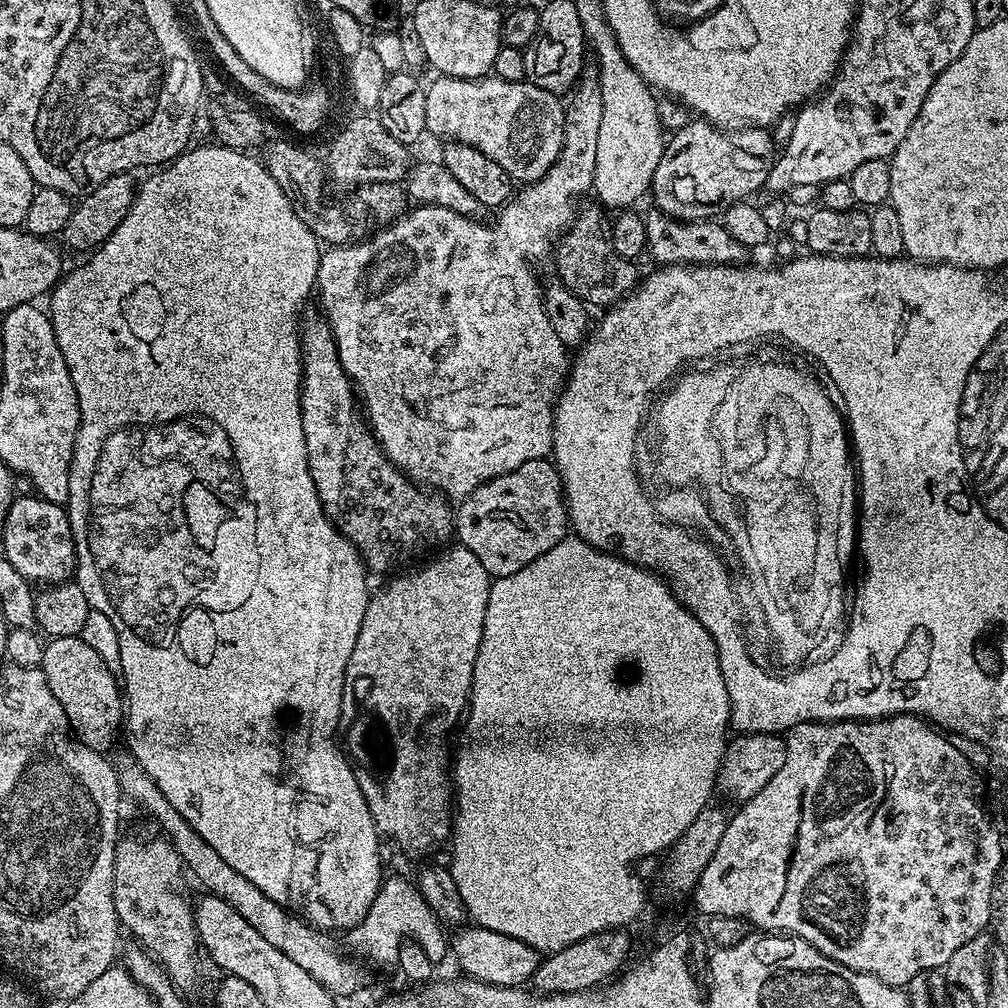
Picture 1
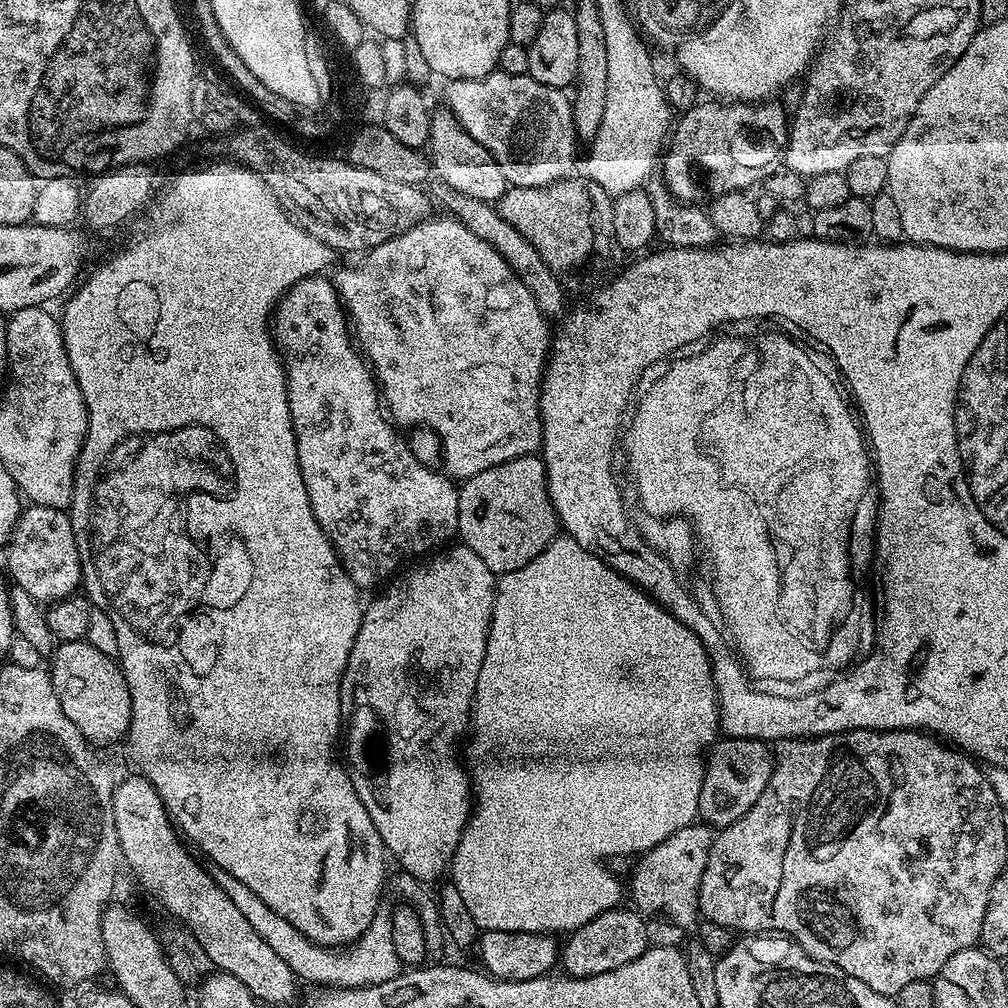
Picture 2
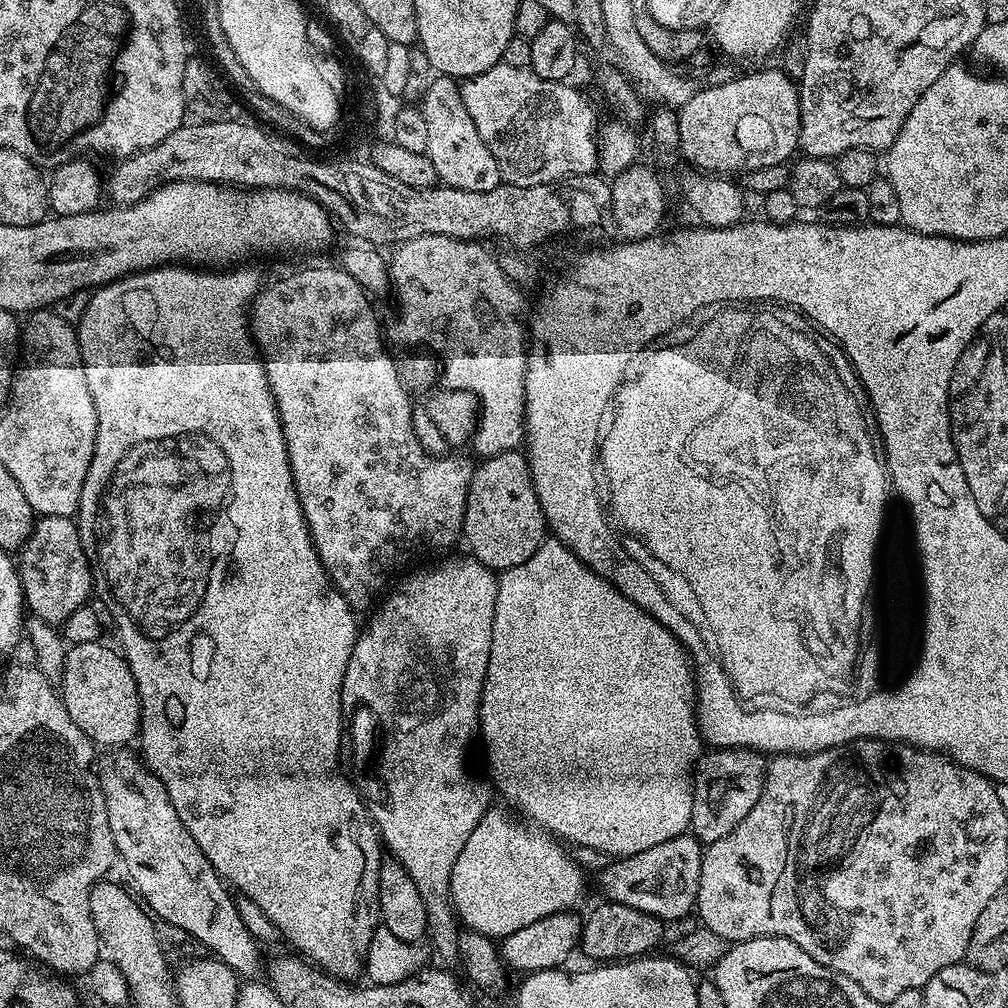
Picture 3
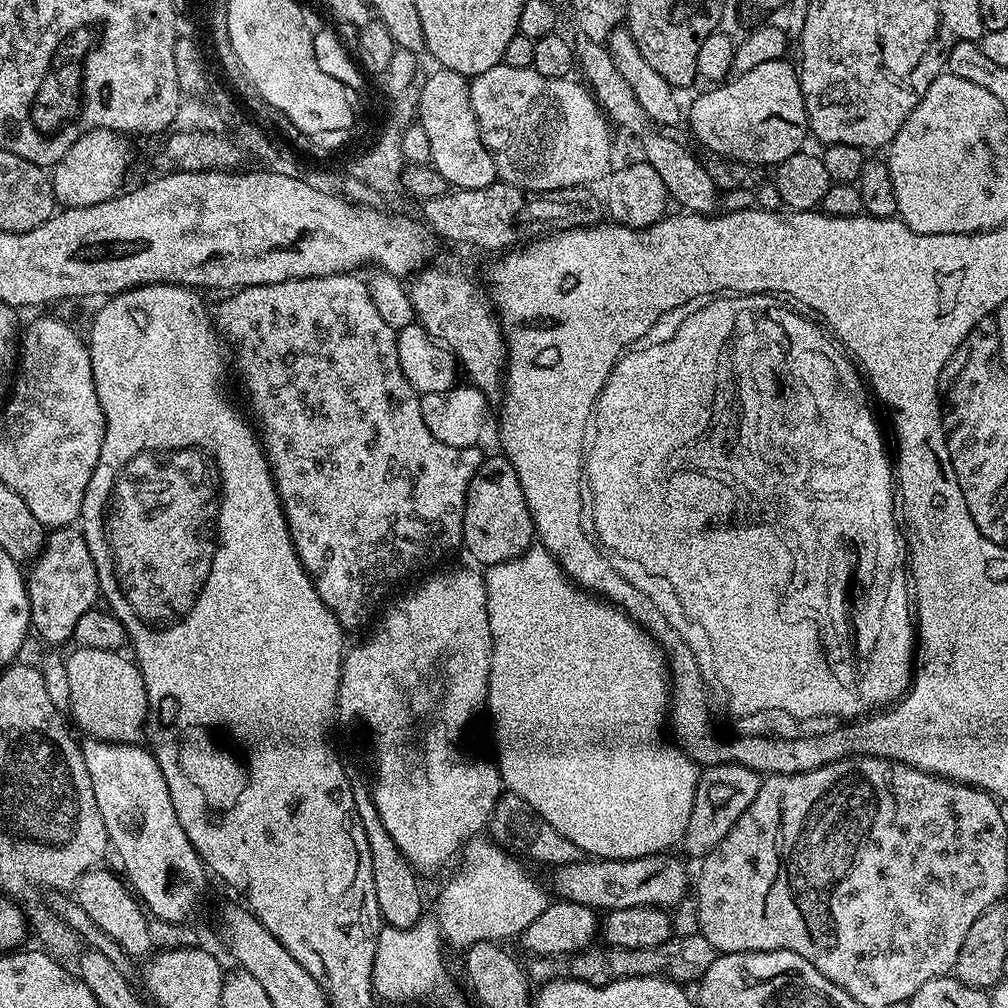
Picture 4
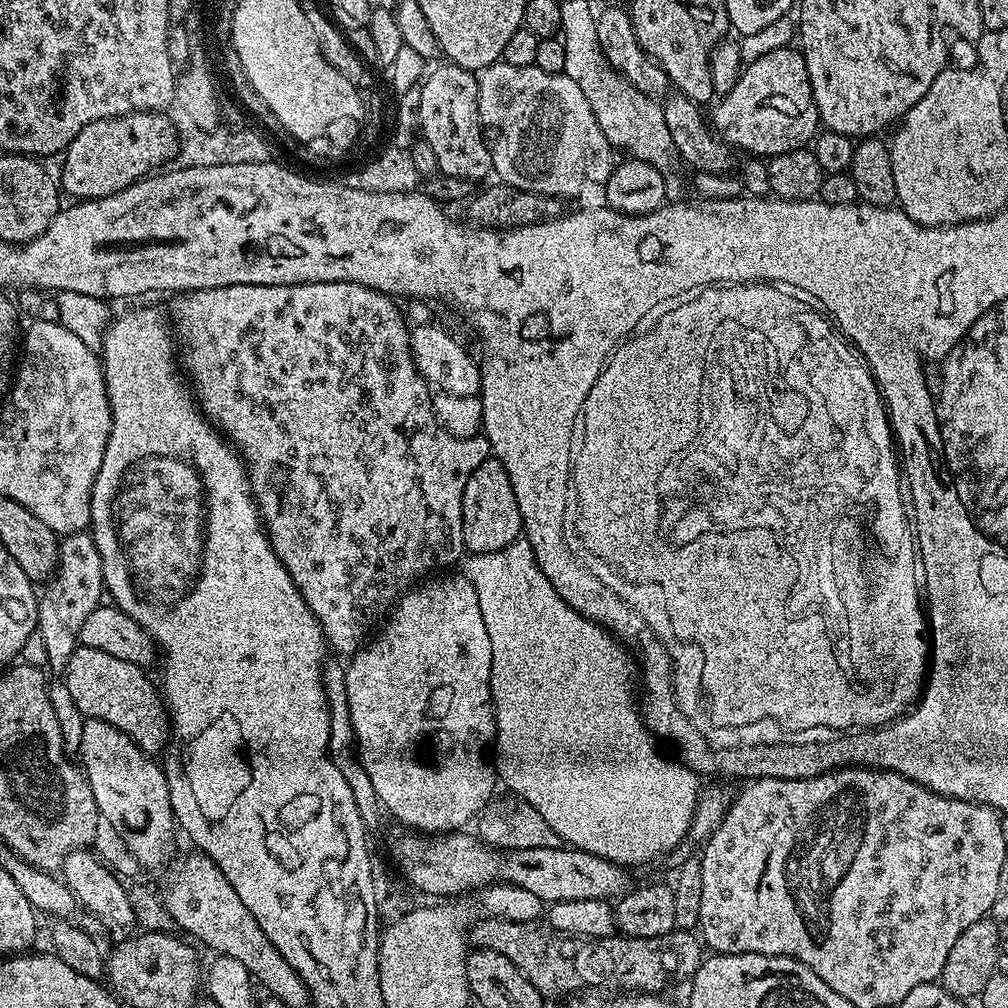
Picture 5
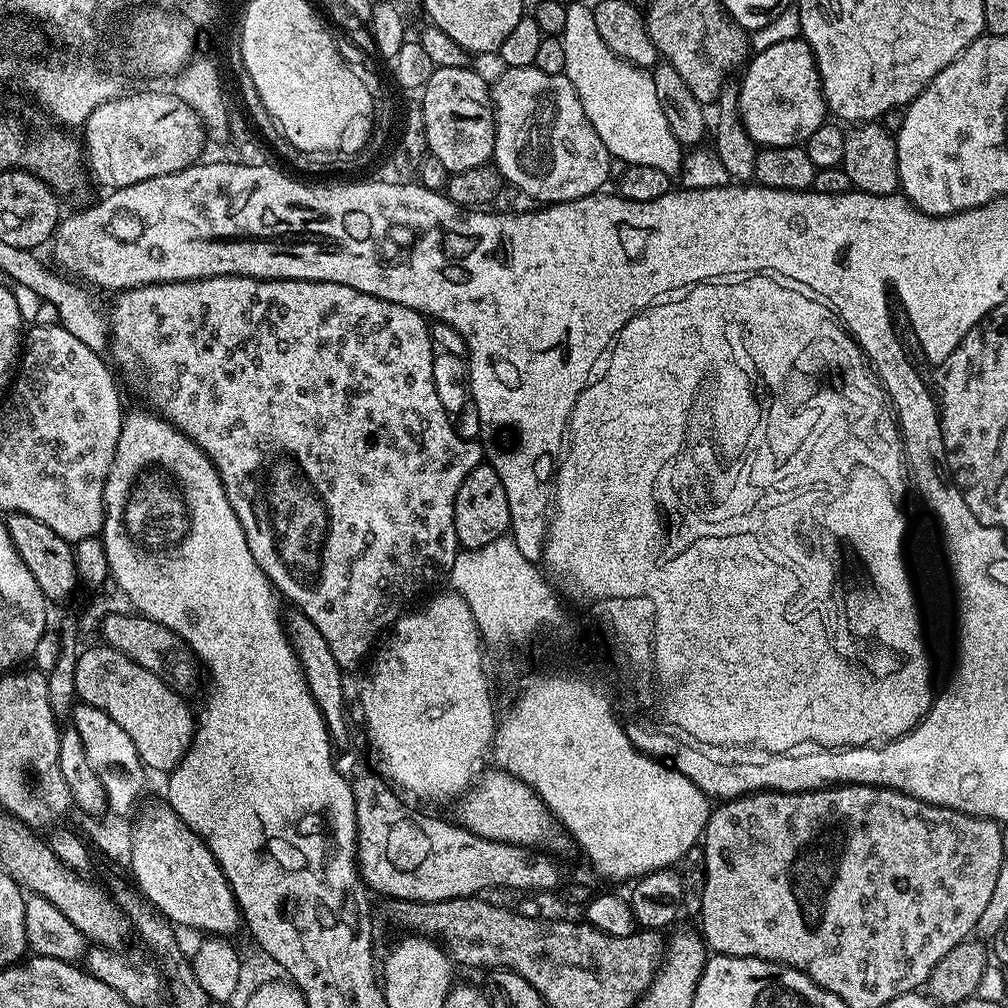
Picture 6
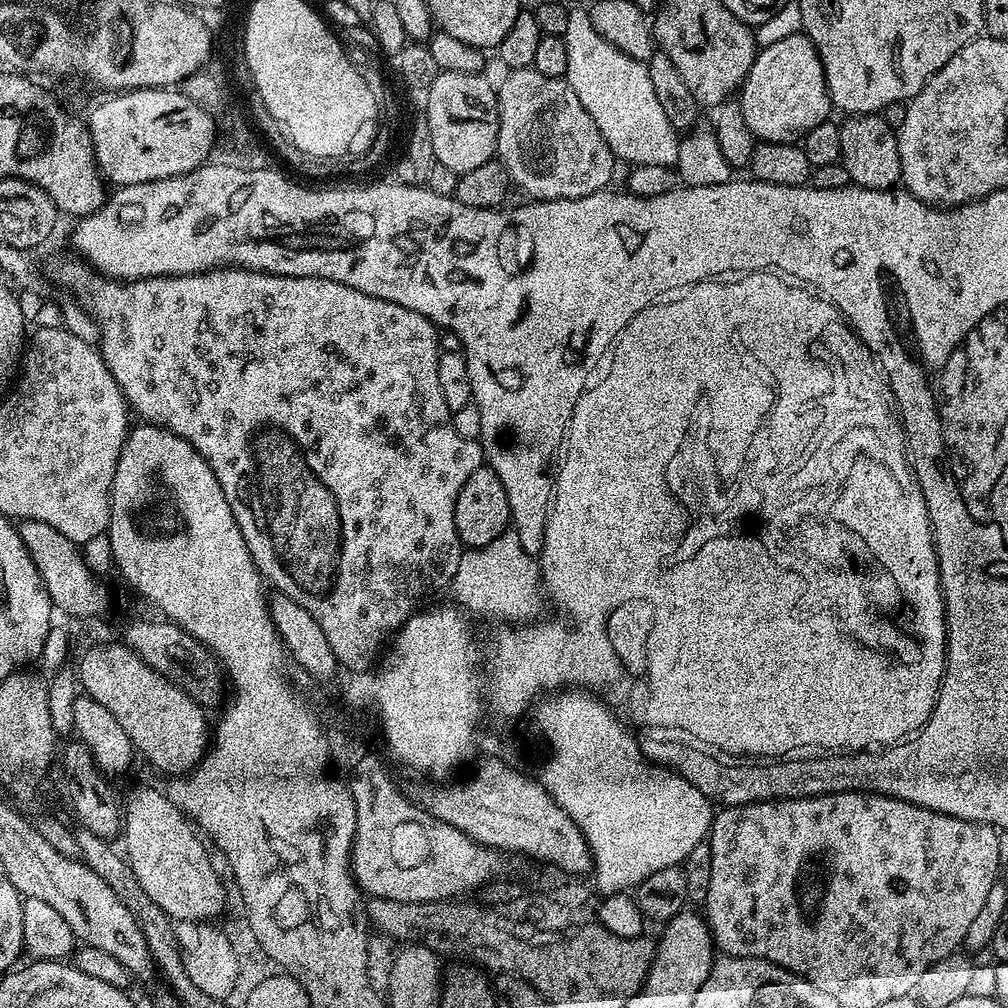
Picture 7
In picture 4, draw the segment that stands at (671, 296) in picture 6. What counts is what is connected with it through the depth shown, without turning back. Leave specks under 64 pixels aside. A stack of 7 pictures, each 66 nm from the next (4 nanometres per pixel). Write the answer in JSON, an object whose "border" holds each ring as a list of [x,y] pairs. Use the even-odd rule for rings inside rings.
{"border":[[[774,286],[758,290],[756,288],[715,288],[712,292],[696,292],[696,296],[687,296],[686,299],[680,300],[680,304],[672,304],[672,308],[664,308],[664,312],[657,314],[648,323],[648,328],[640,332],[640,336],[632,336],[632,340],[628,340],[628,352],[648,352],[648,348],[660,348],[660,344],[672,344],[672,340],[676,340],[676,336],[684,332],[684,324],[688,324],[692,316],[700,316],[704,308],[712,308],[712,304],[724,304],[724,300],[756,300],[756,296],[760,296],[760,300],[772,300],[772,304],[780,308],[780,312],[788,312],[788,316],[796,316],[796,320],[804,320],[804,324],[812,324],[812,328],[816,328],[816,332],[820,332],[820,336],[824,336],[824,340],[832,344],[832,352],[836,352],[836,356],[840,356],[840,360],[844,360],[844,364],[852,368],[852,376],[856,376],[856,384],[860,384],[860,392],[864,392],[864,408],[868,408],[868,416],[872,416],[872,428],[876,428],[876,436],[880,436],[880,452],[884,452],[884,468],[888,468],[888,480],[894,486],[899,485],[898,429],[894,426],[894,414],[890,414],[890,405],[884,400],[884,396],[880,396],[880,388],[876,388],[876,383],[872,381],[872,372],[868,372],[864,360],[856,356],[856,348],[852,348],[852,344],[848,344],[848,340],[844,340],[844,336],[836,332],[836,324],[832,324],[832,320],[828,320],[828,316],[824,316],[820,308],[812,308],[808,300],[796,296],[796,292],[788,292],[788,288]]]}

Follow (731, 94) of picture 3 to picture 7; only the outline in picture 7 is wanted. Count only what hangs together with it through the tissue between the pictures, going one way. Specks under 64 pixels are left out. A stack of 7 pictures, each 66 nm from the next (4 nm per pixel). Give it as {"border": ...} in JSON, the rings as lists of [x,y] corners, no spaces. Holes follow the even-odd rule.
{"border":[[[801,34],[782,38],[774,42],[774,46],[760,48],[756,53],[756,60],[750,66],[750,74],[739,89],[738,101],[745,116],[746,126],[752,131],[755,139],[770,144],[794,144],[803,141],[804,135],[814,130],[814,126],[829,119],[833,111],[832,98],[828,95],[820,56],[809,36]]]}

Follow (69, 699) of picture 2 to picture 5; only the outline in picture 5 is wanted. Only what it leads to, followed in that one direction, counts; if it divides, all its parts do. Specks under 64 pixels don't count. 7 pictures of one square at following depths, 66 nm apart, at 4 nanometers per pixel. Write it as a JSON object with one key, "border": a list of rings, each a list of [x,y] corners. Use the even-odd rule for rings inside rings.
{"border":[[[80,646],[70,658],[62,679],[70,690],[70,698],[74,698],[74,706],[78,706],[85,718],[108,722],[122,730],[142,752],[163,753],[170,740],[170,713],[161,689],[152,685],[148,675],[145,669],[122,662],[122,658],[114,658],[114,654]]]}

